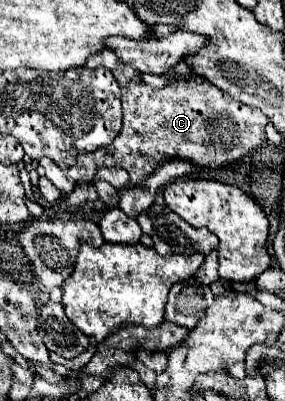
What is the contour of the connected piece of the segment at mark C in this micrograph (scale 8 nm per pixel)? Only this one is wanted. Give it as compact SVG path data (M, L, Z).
M190 76L186 80L174 80L170 86L166 88L152 88L146 84L128 84L122 88L122 110L124 110L124 126L122 132L114 138L112 144L98 148L96 152L88 152L88 154L80 154L76 156L76 164L62 170L50 158L42 157L39 164L45 169L45 176L58 186L62 192L68 192L74 188L74 184L78 182L90 182L96 174L98 168L106 166L120 166L130 174L130 182L134 186L144 186L144 180L164 162L170 160L184 160L184 162L194 162L194 166L198 166L198 170L222 170L228 164L236 162L238 158L242 158L242 154L246 154L246 150L254 150L258 146L262 146L266 142L266 134L264 134L264 126L268 122L268 118L262 114L262 110L258 108L250 108L234 98L230 98L230 94L226 94L224 90L218 90L218 86L214 86L212 82L208 82L202 76Z

